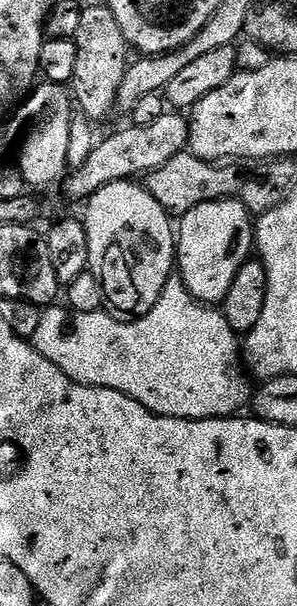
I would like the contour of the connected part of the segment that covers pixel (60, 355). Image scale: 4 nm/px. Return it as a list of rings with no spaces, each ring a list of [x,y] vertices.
[[[174,274],[170,276],[167,286],[159,298],[159,302],[155,302],[155,306],[149,313],[145,316],[130,319],[128,322],[121,322],[125,324],[117,324],[118,317],[105,310],[99,312],[75,312],[65,306],[62,306],[62,308],[57,307],[58,306],[49,306],[44,309],[43,315],[40,318],[39,329],[33,336],[31,343],[39,354],[43,354],[43,358],[50,360],[60,372],[67,374],[67,378],[71,378],[77,384],[86,384],[89,388],[110,388],[111,390],[119,390],[123,394],[135,398],[135,402],[139,402],[144,408],[154,412],[156,416],[183,418],[184,420],[223,420],[233,418],[240,413],[237,411],[239,411],[244,404],[246,407],[246,405],[250,403],[250,377],[247,375],[246,369],[239,363],[238,333],[234,332],[231,325],[227,322],[224,311],[207,304],[201,304],[197,301],[187,290],[187,286],[184,282],[181,281],[180,275]]]

